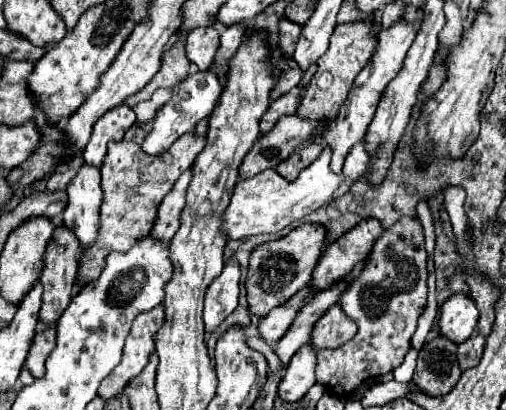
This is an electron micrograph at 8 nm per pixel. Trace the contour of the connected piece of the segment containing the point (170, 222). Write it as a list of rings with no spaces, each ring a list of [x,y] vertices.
[[[185,170],[185,174],[181,174],[179,182],[173,186],[173,192],[169,192],[161,206],[159,206],[159,216],[157,216],[157,222],[151,230],[151,234],[155,238],[161,238],[165,242],[169,242],[175,232],[179,230],[179,224],[181,224],[181,210],[185,208],[185,194],[187,194],[187,186],[193,178],[193,170]]]

